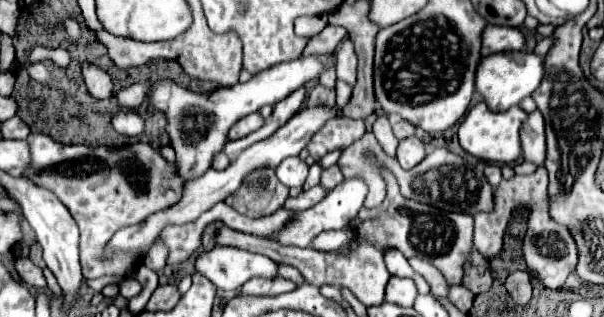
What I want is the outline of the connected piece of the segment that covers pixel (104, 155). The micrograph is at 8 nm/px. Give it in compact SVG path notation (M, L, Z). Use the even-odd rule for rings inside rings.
M29 134L27 138L29 144L29 164L27 170L23 174L23 178L29 178L35 186L39 188L47 188L51 192L55 192L55 196L67 206L67 210L73 214L79 230L81 230L81 270L85 278L101 278L101 276L125 276L131 268L135 268L137 260L145 258L149 254L149 248L143 252L127 252L127 250L117 250L111 254L111 258L105 260L105 248L109 244L109 240L113 238L113 234L123 228L123 226L135 226L141 224L143 220L147 220L153 212L161 212L167 210L171 206L175 206L185 190L187 180L179 176L179 170L175 170L175 164L167 162L155 148L151 148L149 144L137 142L133 144L133 148L89 148L83 144L75 144L75 146L65 146L65 144L57 144L53 138L49 138L47 134ZM131 162L133 168L125 168L125 164Z

